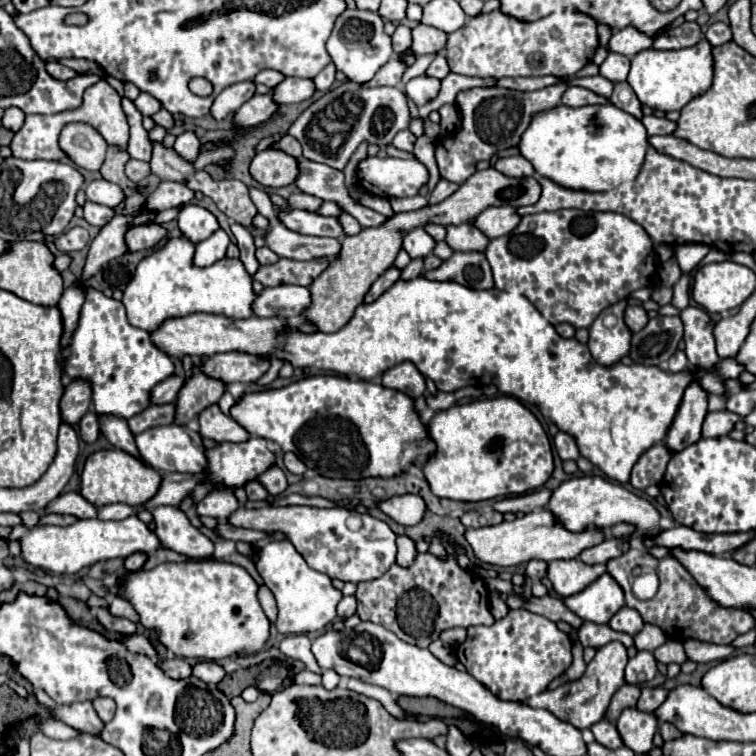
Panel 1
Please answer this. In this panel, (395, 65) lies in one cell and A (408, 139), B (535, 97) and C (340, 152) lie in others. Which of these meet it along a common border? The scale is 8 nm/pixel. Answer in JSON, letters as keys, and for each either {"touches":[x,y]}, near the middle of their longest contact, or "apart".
{"A":"apart","B":"apart","C":{"touches":[380,85]}}

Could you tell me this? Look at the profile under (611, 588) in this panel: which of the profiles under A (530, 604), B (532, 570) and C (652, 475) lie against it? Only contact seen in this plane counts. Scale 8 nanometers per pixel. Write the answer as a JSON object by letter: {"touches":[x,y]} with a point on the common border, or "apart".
{"A":{"touches":[570,609]},"B":"apart","C":"apart"}

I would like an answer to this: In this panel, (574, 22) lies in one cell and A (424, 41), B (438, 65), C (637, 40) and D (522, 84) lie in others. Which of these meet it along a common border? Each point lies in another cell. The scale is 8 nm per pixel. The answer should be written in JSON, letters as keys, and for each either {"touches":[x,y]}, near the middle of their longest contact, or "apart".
{"A":{"touches":[445,44]},"B":{"touches":[446,61]},"C":{"touches":[594,53]},"D":{"touches":[528,76]}}

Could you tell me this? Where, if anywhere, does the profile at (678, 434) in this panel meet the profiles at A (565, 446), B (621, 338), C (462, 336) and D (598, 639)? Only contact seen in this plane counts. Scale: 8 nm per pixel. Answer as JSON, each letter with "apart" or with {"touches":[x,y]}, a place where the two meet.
{"A":"apart","B":"apart","C":{"touches":[681,400]},"D":"apart"}

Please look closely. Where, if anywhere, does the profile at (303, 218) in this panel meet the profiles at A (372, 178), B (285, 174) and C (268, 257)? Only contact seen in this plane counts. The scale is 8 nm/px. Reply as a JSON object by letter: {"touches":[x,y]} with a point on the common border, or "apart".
{"A":"apart","B":"apart","C":"apart"}

